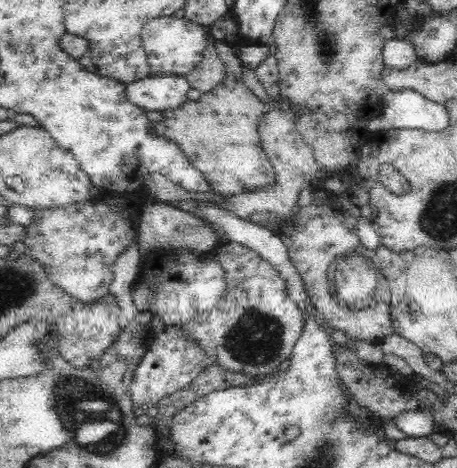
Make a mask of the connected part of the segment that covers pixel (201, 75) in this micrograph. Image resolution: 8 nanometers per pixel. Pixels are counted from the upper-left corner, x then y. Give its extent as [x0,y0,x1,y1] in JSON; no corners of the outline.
[185,31,226,93]

